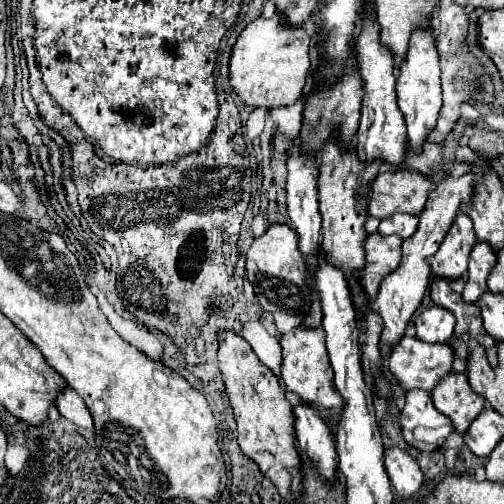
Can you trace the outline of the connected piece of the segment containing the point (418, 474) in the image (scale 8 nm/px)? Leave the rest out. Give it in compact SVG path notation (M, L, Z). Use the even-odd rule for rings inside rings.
M385 446L385 472L391 480L391 488L397 496L401 498L411 498L413 494L417 494L423 486L423 472L417 466L415 458L401 448L387 448Z

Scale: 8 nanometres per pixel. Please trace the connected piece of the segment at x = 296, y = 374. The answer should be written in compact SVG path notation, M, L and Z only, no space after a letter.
M297 326L289 334L281 334L281 382L289 392L295 392L301 400L329 410L341 410L341 398L333 386L333 368L327 358L325 348L325 332L321 328L305 328Z

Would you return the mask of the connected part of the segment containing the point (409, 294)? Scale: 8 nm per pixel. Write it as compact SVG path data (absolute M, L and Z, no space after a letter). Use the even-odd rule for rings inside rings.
M465 174L461 178L449 176L443 182L439 182L437 188L429 194L429 200L419 216L417 232L411 238L403 240L403 256L401 256L397 270L393 270L389 276L385 276L381 280L375 300L369 300L369 308L383 318L383 332L381 332L379 344L395 346L403 338L405 328L411 322L411 316L415 314L415 310L419 308L423 294L431 282L431 268L425 258L429 258L437 252L441 240L445 238L445 234L459 210L459 204L469 202L471 194L473 194L473 178L469 174Z

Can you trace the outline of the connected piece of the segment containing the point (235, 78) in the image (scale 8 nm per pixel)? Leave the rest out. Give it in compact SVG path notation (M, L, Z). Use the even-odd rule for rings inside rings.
M273 14L271 18L257 18L251 24L247 24L247 28L239 34L233 46L229 62L229 84L247 106L289 106L303 94L307 72L311 68L309 50L311 36L305 24L293 26L287 22L283 14Z

